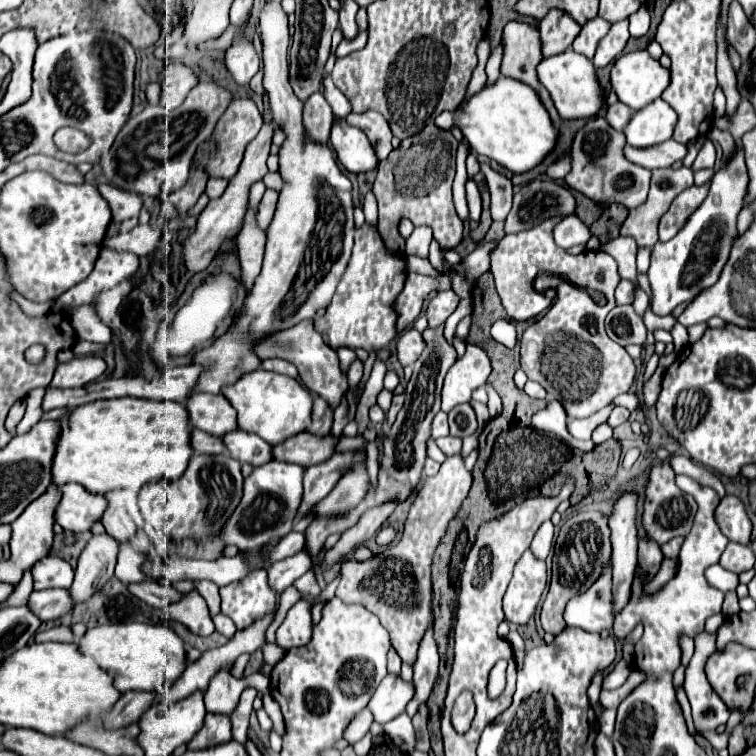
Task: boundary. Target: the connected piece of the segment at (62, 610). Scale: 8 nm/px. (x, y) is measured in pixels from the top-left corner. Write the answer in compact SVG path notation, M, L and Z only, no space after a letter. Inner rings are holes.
M42 590L32 592L28 598L28 608L42 620L58 620L60 616L68 614L72 610L72 602L68 596L68 590Z

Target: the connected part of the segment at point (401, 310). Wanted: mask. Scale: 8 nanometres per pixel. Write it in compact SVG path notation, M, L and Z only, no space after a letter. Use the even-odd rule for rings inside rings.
M416 272L408 274L406 286L402 294L398 296L398 304L394 304L398 310L398 330L402 332L408 330L420 316L420 310L426 298L442 290L452 290L452 280L448 276L432 278L432 276L422 276Z

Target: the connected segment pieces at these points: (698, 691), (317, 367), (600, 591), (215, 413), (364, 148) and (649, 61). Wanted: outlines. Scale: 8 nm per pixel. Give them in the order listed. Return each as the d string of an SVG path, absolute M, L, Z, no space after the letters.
M702 632L694 642L696 642L696 652L686 668L684 690L692 706L696 734L702 734L704 730L716 730L720 724L726 724L730 712L726 704L718 698L718 694L712 690L704 672L708 656L716 650L716 632L714 634Z
M310 320L300 322L298 326L294 326L290 330L278 332L276 336L266 338L266 342L262 342L262 346L258 346L258 354L262 354L262 360L264 358L290 358L290 362L294 362L300 372L300 382L310 392L316 392L318 396L326 398L334 408L340 402L342 394L348 390L346 376L340 372L340 366L338 366L338 354L330 346L326 346L326 342L322 340L320 334L316 334L312 330Z
M608 564L600 578L584 592L568 600L564 620L568 626L586 632L612 630L614 604L612 604L612 566Z
M196 394L194 398L188 398L186 406L190 412L190 422L198 430L220 438L238 430L236 410L222 394Z
M334 120L330 144L334 146L338 160L348 172L362 174L378 168L378 156L368 136L362 130L348 126L344 120Z
M638 50L616 60L610 80L618 98L636 112L662 96L670 84L670 70L652 58L648 50Z

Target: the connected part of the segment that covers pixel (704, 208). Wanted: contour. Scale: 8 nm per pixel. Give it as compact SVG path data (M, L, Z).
M738 142L732 156L714 172L706 200L692 212L684 228L668 242L656 242L650 256L648 280L652 286L652 310L658 316L670 314L676 306L692 302L702 290L712 288L730 256L730 250L738 238L738 214L744 208L748 194L748 168L744 160L744 148Z

